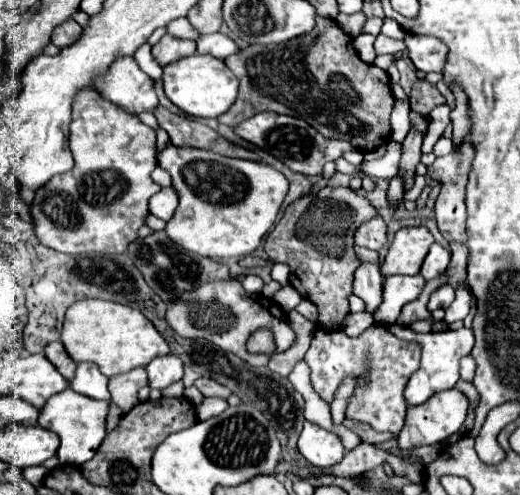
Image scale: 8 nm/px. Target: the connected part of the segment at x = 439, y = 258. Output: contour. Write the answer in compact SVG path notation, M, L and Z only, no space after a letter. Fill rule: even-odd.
M433 243L431 249L429 249L429 253L427 253L427 257L425 257L425 261L423 261L423 267L421 267L421 275L423 275L423 279L429 281L429 279L437 277L439 273L443 273L443 271L447 269L449 261L451 261L449 251L443 249L441 245Z

